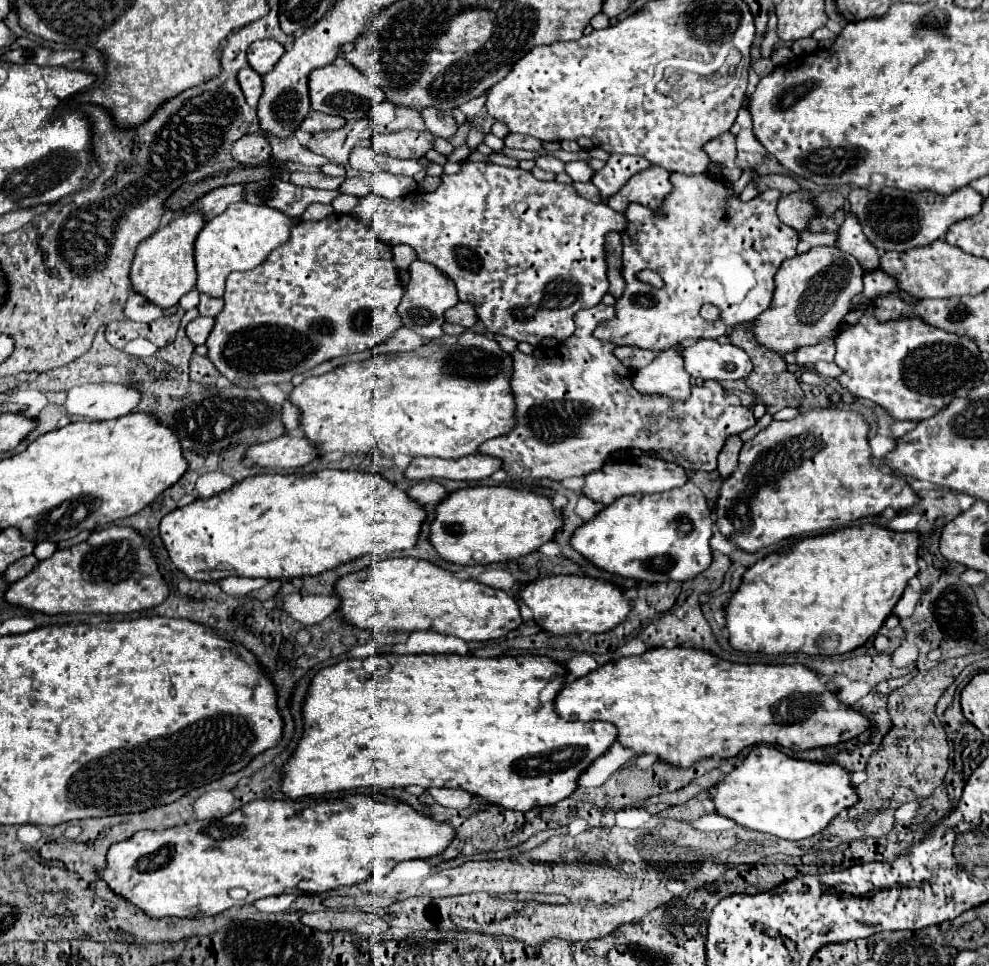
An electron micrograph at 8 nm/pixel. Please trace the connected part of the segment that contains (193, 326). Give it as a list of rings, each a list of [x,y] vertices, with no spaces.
[[[203,316],[195,318],[193,322],[187,324],[187,336],[189,336],[189,340],[193,344],[205,344],[209,332],[213,330],[213,324],[215,324],[213,318],[203,318]]]

